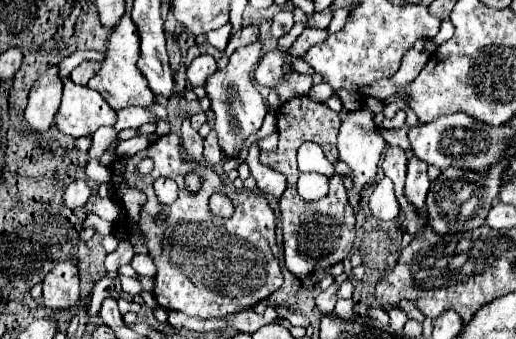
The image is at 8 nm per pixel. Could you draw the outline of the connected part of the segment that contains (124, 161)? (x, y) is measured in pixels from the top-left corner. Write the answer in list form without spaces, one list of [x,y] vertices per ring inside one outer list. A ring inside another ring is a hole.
[[[177,134],[161,136],[147,150],[141,150],[135,156],[117,158],[111,164],[111,172],[121,176],[127,186],[147,194],[147,202],[139,214],[139,228],[143,230],[149,256],[157,266],[153,294],[159,306],[205,320],[225,318],[241,310],[249,310],[283,284],[275,242],[275,214],[267,200],[247,192],[239,194],[235,188],[227,188],[227,184],[223,184],[211,168],[203,168],[197,162],[185,162],[181,158]],[[143,156],[153,158],[155,168],[147,178],[139,180],[133,170]],[[187,172],[197,172],[201,176],[201,188],[197,192],[189,192],[185,188]],[[159,176],[169,176],[179,186],[179,198],[171,206],[161,206],[153,194],[153,182]],[[215,192],[221,192],[231,200],[231,218],[221,218],[211,212],[209,198]],[[161,212],[165,212],[167,218],[161,226],[157,226],[155,216]]]

